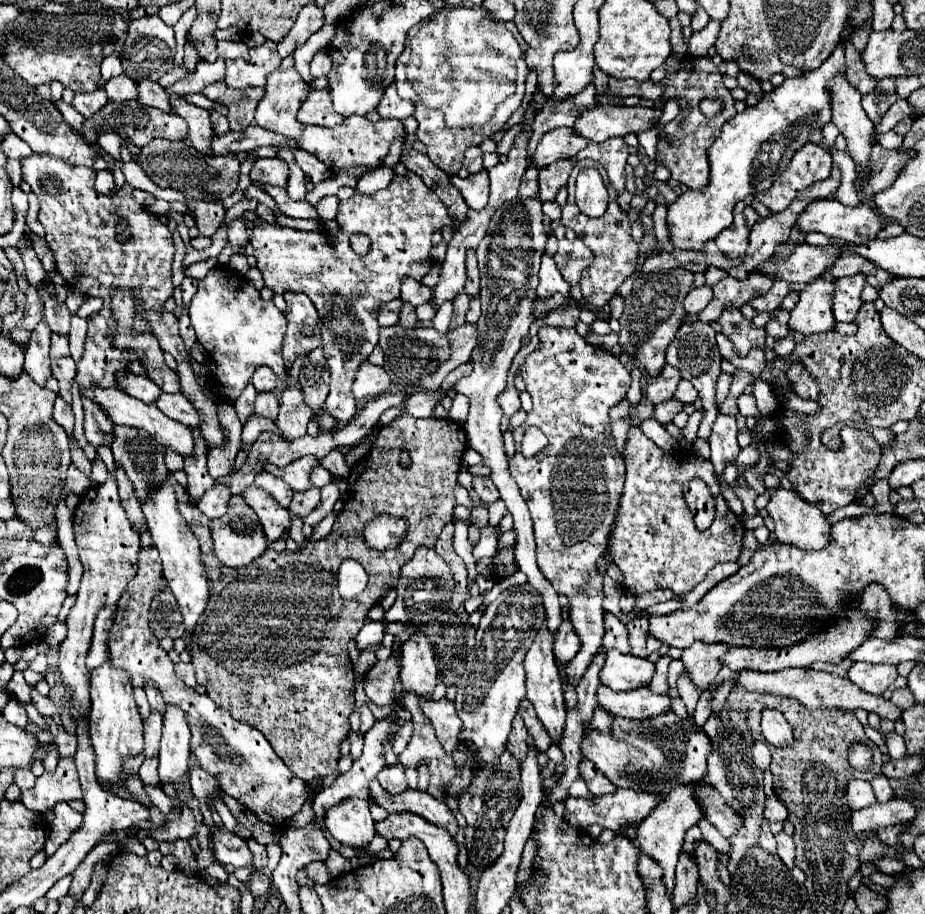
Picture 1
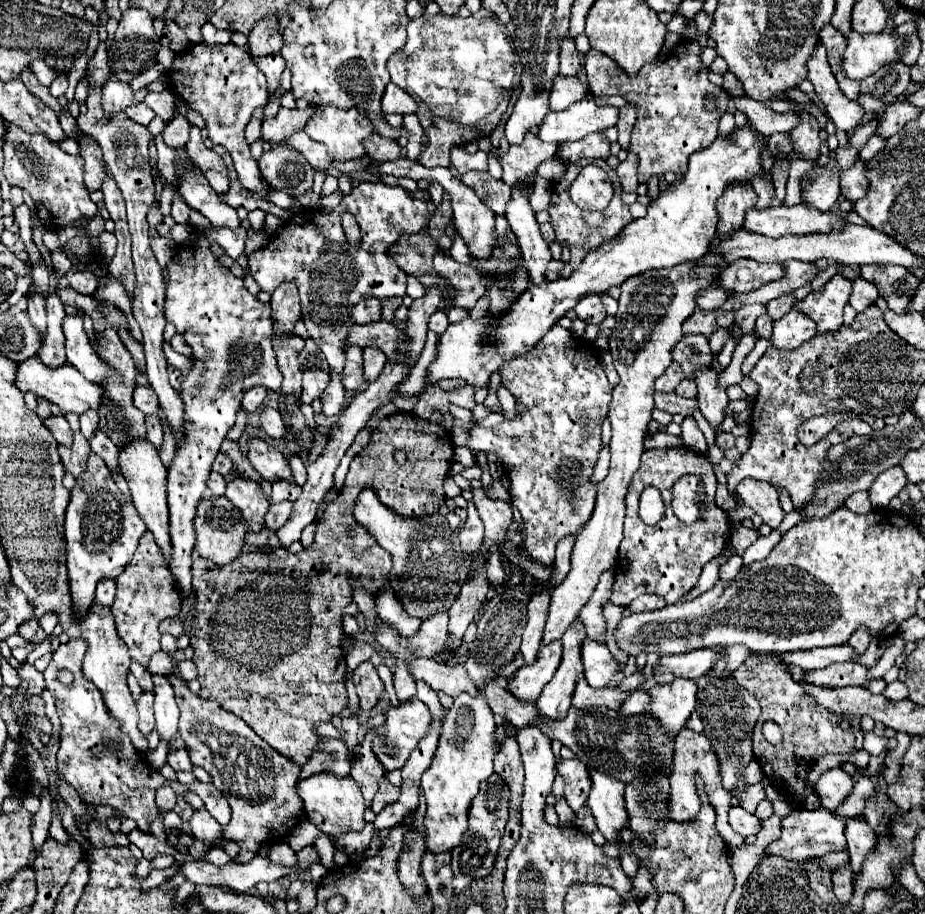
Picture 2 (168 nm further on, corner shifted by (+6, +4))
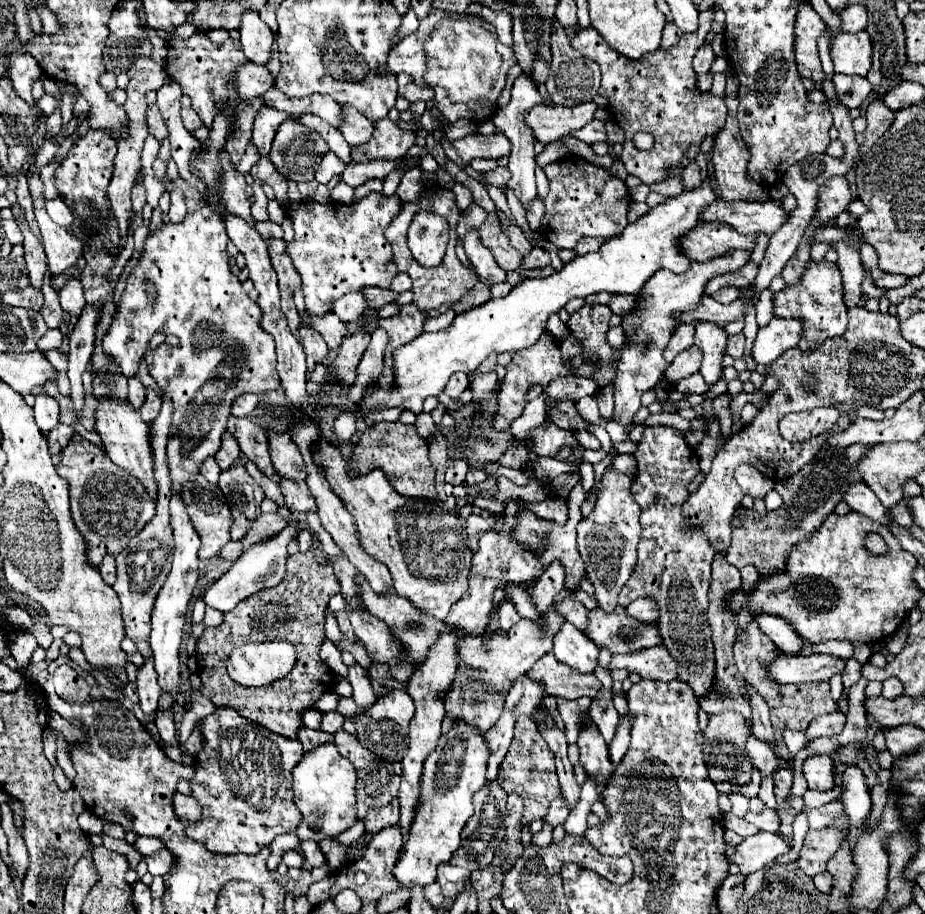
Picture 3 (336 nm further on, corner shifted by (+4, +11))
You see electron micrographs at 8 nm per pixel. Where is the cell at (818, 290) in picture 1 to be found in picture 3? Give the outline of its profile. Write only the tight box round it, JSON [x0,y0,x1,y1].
[752,320,802,364]

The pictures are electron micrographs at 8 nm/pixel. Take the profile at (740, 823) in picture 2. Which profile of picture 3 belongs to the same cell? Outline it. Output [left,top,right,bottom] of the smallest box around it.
[746,808,780,832]

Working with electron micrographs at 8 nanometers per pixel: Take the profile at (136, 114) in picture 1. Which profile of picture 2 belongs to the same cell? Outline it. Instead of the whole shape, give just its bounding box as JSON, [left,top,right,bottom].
[162,115,188,147]

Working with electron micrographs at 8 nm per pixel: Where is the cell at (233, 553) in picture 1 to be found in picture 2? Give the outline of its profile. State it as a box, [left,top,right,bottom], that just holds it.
[194,497,250,565]

